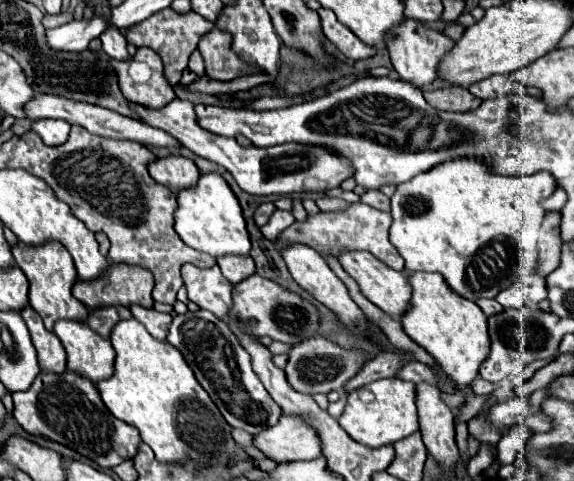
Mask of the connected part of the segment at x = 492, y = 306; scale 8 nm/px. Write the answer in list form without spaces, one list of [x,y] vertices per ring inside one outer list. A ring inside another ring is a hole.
[[[480,299],[480,301],[476,301],[476,305],[484,311],[486,317],[492,317],[492,315],[502,311],[502,305],[496,299]]]

